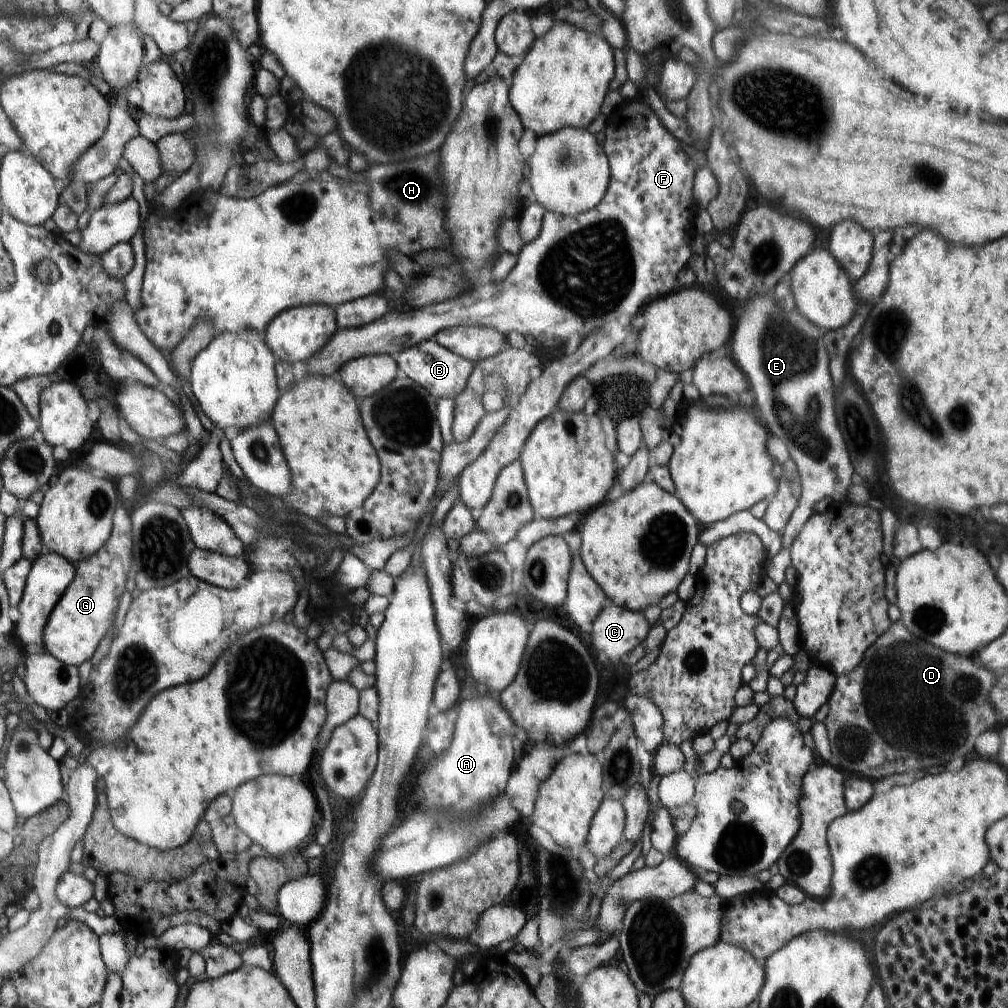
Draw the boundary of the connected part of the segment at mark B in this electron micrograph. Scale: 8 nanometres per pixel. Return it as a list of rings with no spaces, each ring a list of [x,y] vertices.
[[[433,339],[419,342],[402,350],[396,349],[392,358],[408,378],[425,388],[435,399],[442,397],[455,399],[465,389],[467,380],[476,364],[454,354]]]

